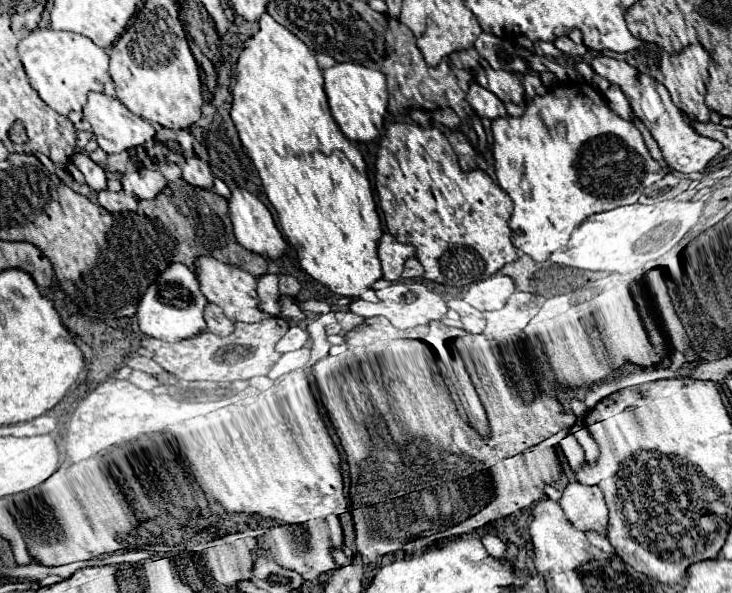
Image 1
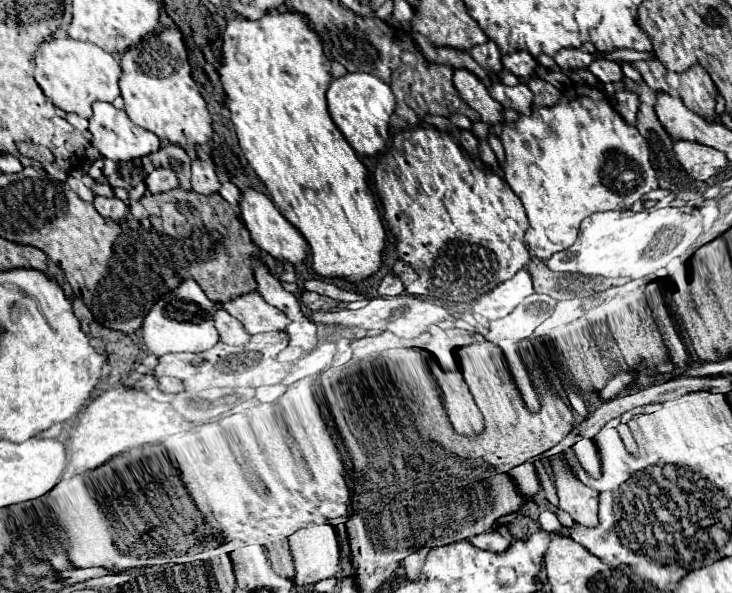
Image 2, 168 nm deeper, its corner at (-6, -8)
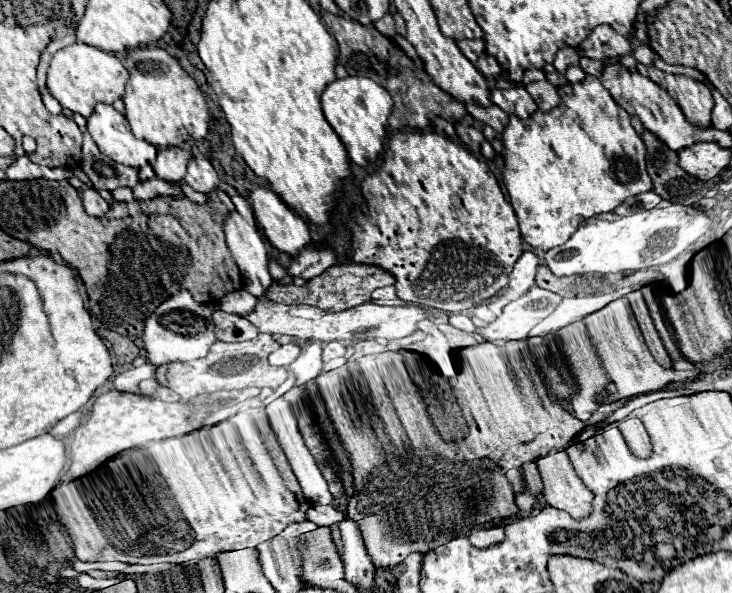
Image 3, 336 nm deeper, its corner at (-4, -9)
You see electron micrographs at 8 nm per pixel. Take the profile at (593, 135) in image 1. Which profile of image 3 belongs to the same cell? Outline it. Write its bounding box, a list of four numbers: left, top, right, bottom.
[503,76,651,250]

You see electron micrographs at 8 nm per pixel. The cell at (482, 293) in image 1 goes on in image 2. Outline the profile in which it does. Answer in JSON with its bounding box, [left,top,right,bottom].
[473,269,533,319]

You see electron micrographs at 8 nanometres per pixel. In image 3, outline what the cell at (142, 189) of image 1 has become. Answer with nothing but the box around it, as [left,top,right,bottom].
[153,148,191,182]

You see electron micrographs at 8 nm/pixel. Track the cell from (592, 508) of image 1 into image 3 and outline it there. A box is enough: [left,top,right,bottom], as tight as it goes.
[535,452,593,520]

